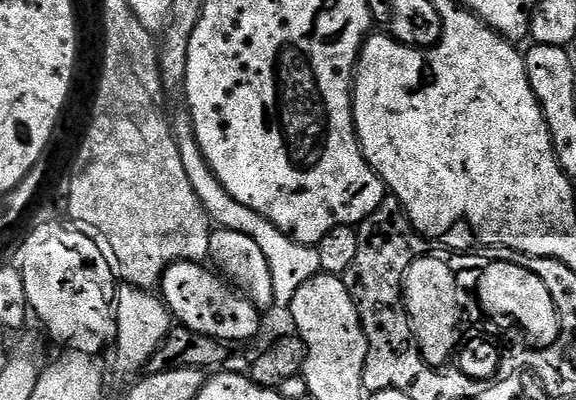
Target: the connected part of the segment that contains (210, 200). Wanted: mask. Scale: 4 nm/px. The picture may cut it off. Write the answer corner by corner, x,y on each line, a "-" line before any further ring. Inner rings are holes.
183,119
180,125
176,124
173,133
179,143
185,175
189,175
189,183
193,183
193,191
197,191
197,199
201,199
208,217
218,228
241,231
245,235
249,235
249,239
253,239
253,243
257,243
257,247
261,247
261,251
269,263
269,271
273,275
275,305
291,306
293,295
297,295
299,288
311,277
316,277
321,272
318,248
298,245
294,239
284,235
276,225
269,223
269,219
265,219
261,215
257,215
257,211
237,203
237,199
233,199
233,195
229,195
229,191
225,191
225,187
221,187
217,175
213,175
205,155
195,142
195,131
191,128
190,120

